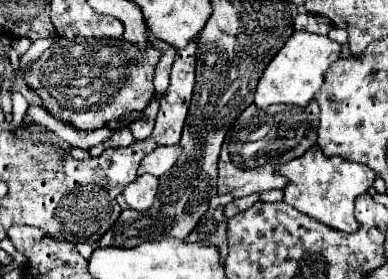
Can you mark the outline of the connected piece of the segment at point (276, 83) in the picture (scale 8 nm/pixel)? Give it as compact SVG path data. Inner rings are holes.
M294 32L280 54L276 54L276 58L272 58L272 62L266 66L254 92L254 104L258 108L268 108L272 104L308 106L308 102L324 84L324 70L328 70L328 66L338 60L340 48L342 46L338 42L332 42L328 36Z

